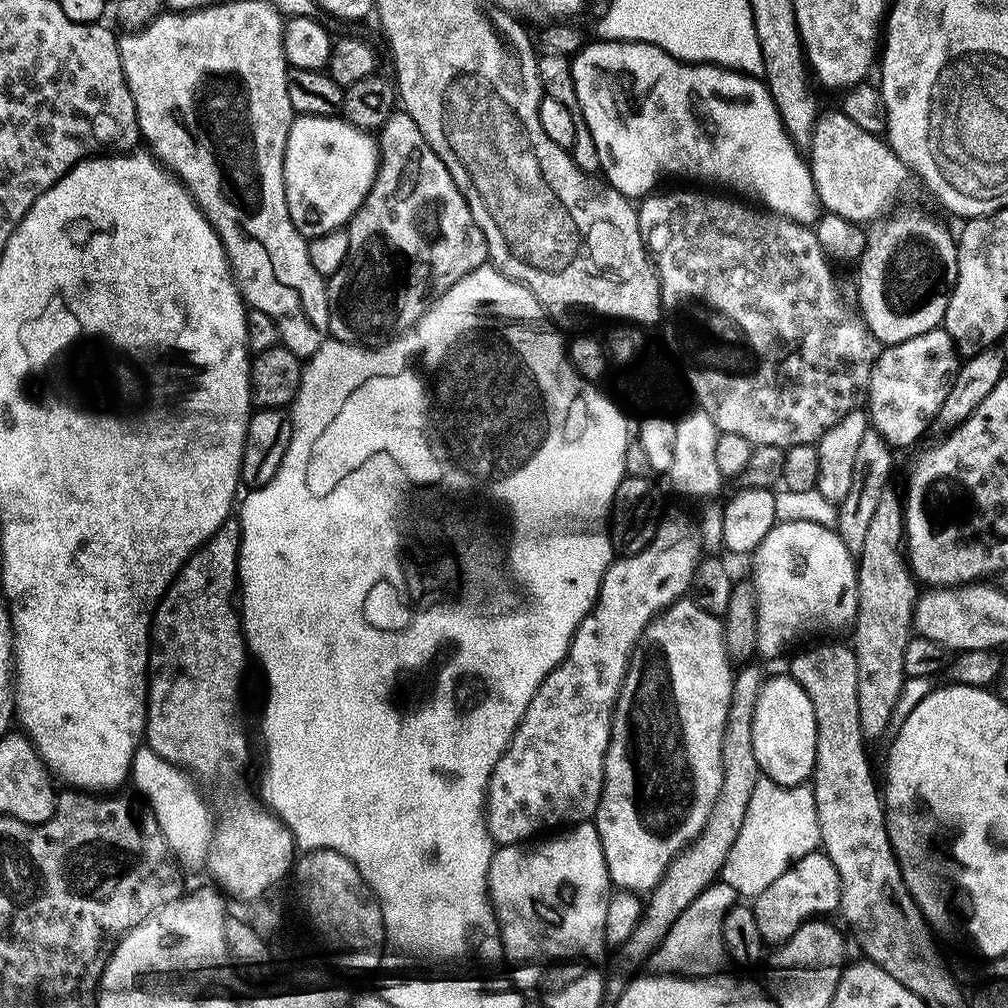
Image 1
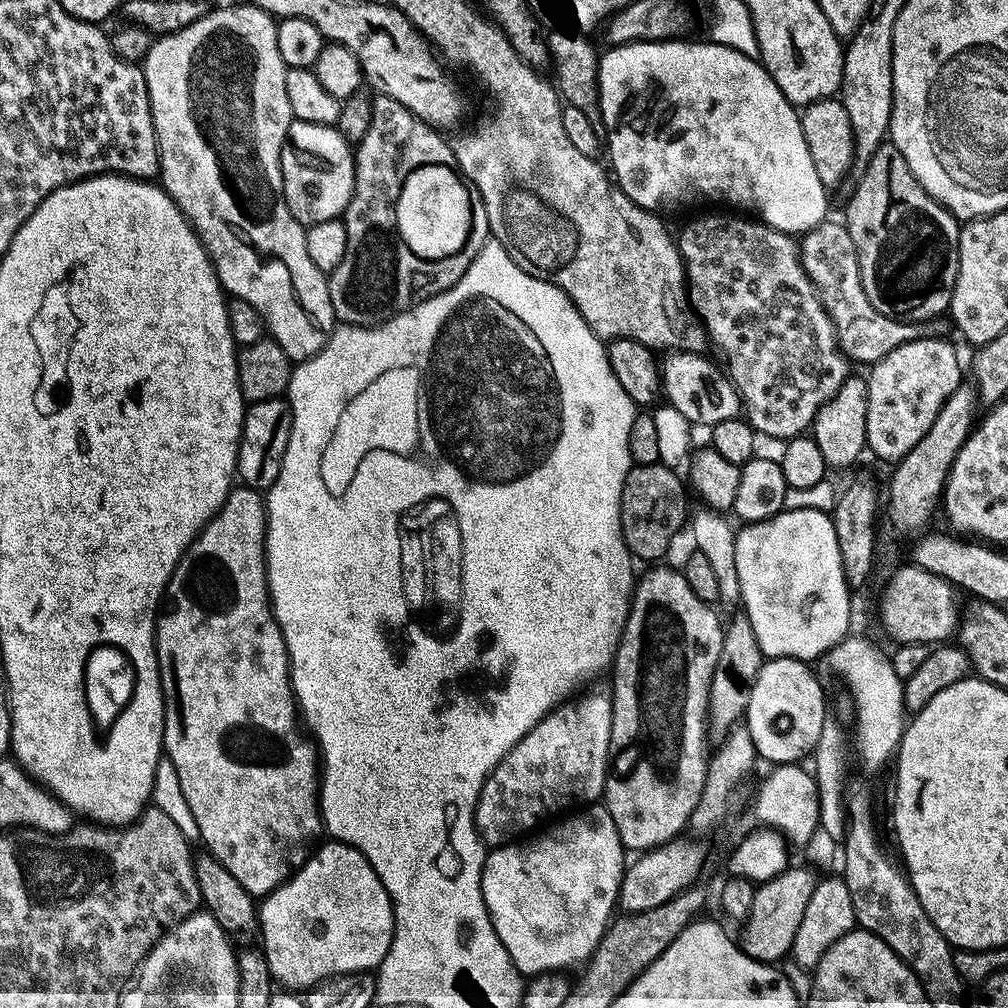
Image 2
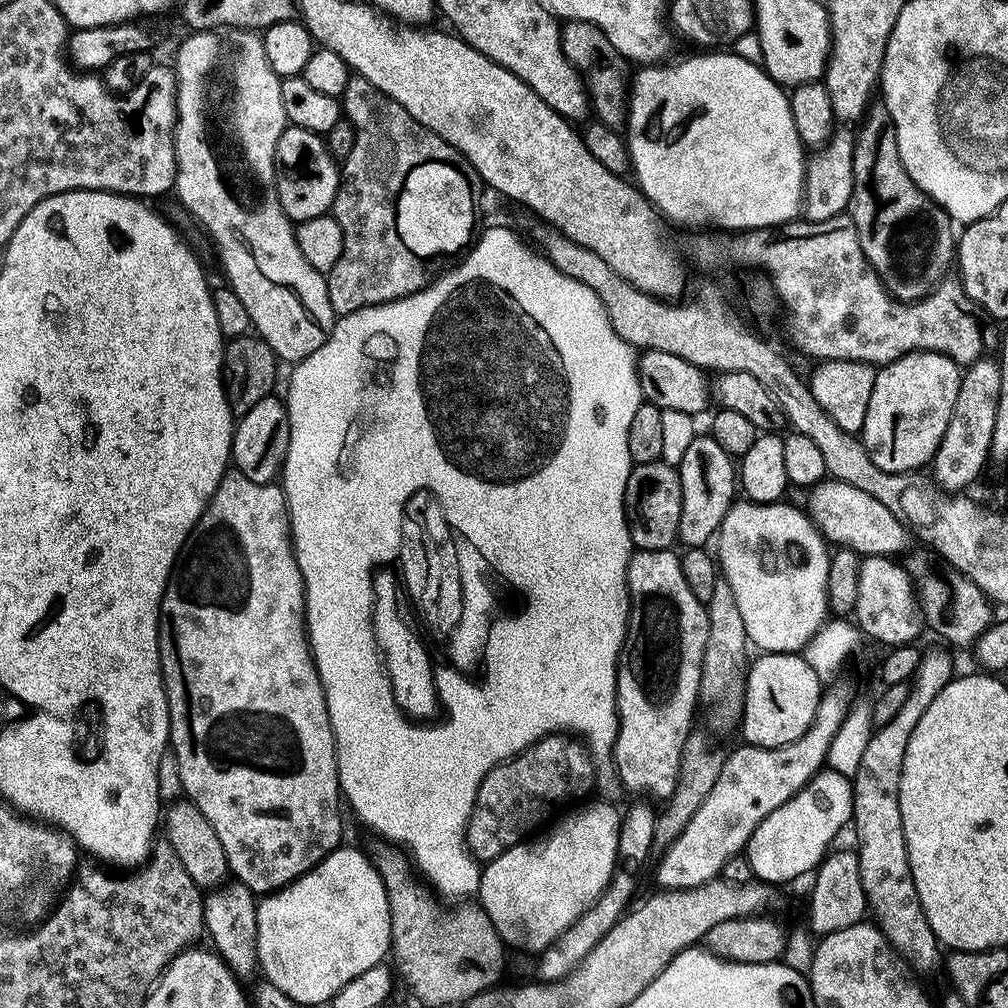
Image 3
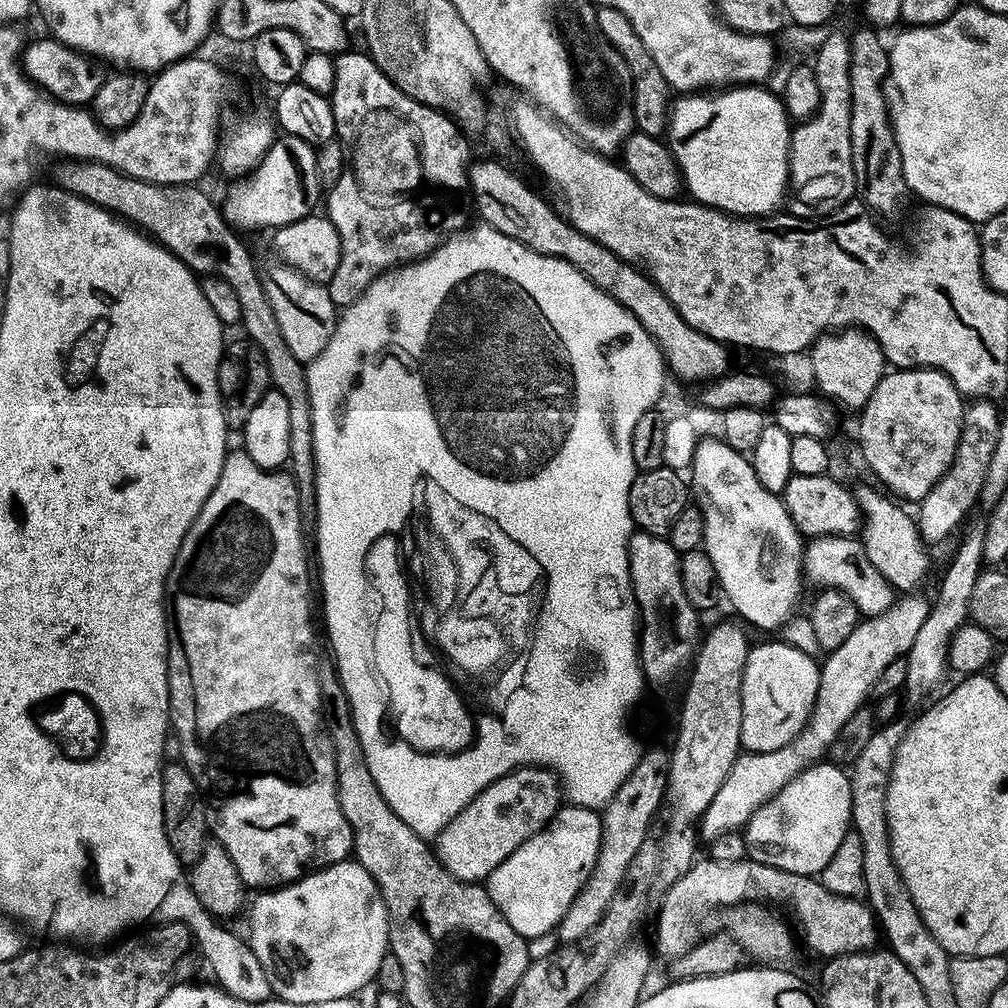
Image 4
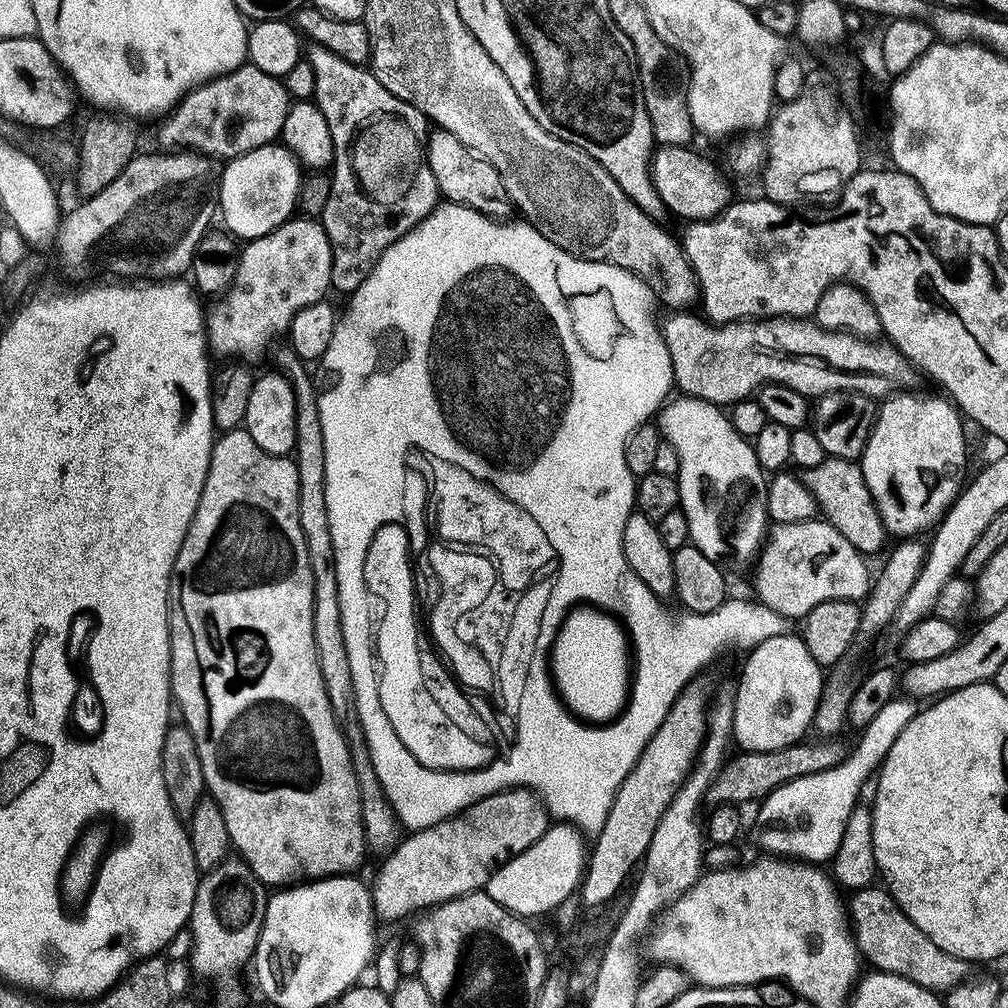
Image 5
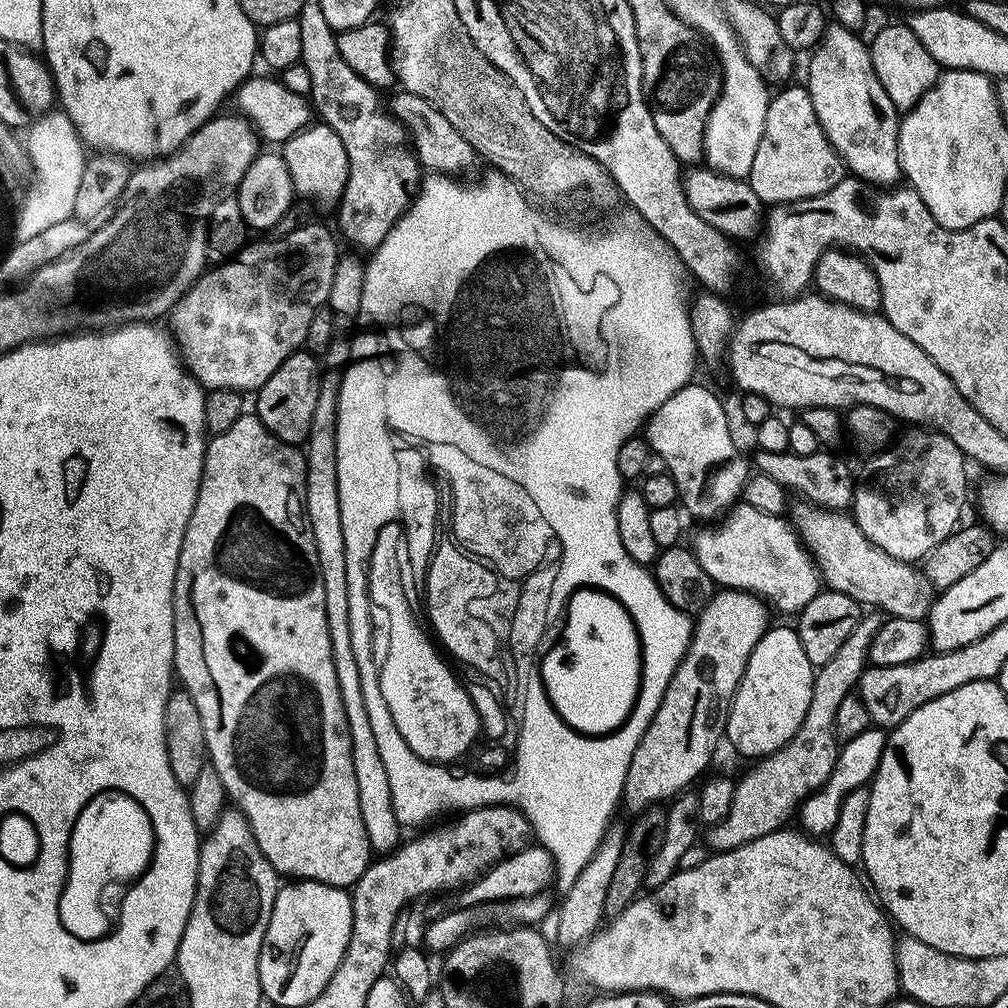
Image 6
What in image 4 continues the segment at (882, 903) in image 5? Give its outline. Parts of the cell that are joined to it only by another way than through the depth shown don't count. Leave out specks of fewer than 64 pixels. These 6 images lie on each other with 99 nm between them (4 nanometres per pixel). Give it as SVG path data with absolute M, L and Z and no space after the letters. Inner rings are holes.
M711 858L697 859L696 863L686 875L674 883L664 893L664 901L660 904L660 917L656 920L656 948L654 952L657 957L665 956L665 961L671 962L682 954L690 951L697 944L700 923L707 916L715 914L719 908L731 910L741 904L754 904L767 902L769 905L789 904L796 920L800 923L800 932L804 940L823 958L833 956L844 956L848 952L866 952L877 947L878 925L876 916L863 899L854 896L839 896L826 886L820 884L815 875L788 873L786 870L778 869L777 866L763 865L752 859L742 862L718 862Z

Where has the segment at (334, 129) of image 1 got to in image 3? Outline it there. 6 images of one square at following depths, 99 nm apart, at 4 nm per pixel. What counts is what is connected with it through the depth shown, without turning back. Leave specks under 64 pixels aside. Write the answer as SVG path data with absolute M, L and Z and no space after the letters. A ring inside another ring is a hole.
M285 127L278 138L276 158L281 169L288 168L288 173L285 176L283 173L276 182L280 205L288 219L299 222L325 215L340 189L342 175L337 161L328 153L325 137L305 128Z

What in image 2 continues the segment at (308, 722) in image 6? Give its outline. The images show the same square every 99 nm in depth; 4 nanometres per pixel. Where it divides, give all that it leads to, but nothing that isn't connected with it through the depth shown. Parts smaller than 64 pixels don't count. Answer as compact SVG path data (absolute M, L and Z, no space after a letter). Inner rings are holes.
M233 487L211 522L193 538L192 545L180 555L180 561L168 580L166 603L156 617L156 657L160 667L160 685L164 691L163 755L167 763L174 766L182 798L186 798L186 806L190 806L190 814L194 814L199 839L204 839L204 844L208 847L205 849L256 898L267 896L280 887L297 868L301 868L317 843L316 835L321 835L322 832L318 803L318 760L314 755L313 741L305 735L298 723L296 698L292 694L292 675L288 672L286 642L282 638L278 622L272 617L272 601L268 598L268 569L264 555L264 531L267 529L268 510L265 497L255 488Z

